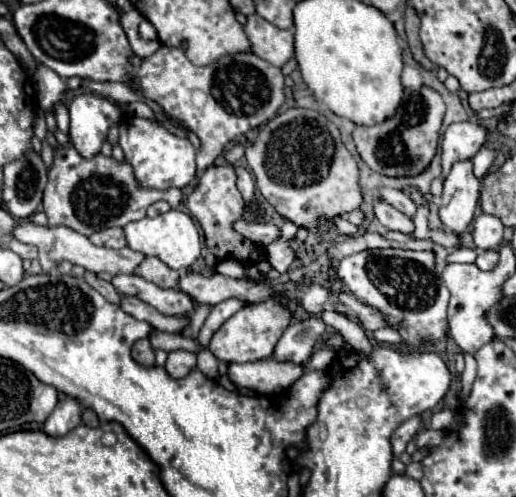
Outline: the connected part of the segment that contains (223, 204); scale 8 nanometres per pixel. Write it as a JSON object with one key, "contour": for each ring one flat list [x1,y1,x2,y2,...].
{"contour":[[210,166,200,176,200,182,198,182,196,190,188,196,186,202,188,202,190,214,202,224,202,230,206,234,206,244,208,244,210,252,218,260,226,260,230,256,230,258,236,258,240,264,248,266,248,264,254,264,254,262,258,262,262,258,260,246,256,246,252,240,240,236,232,228,232,224,236,220,240,220,242,214,244,214,242,194,236,188,236,172,234,172,234,166]]}

